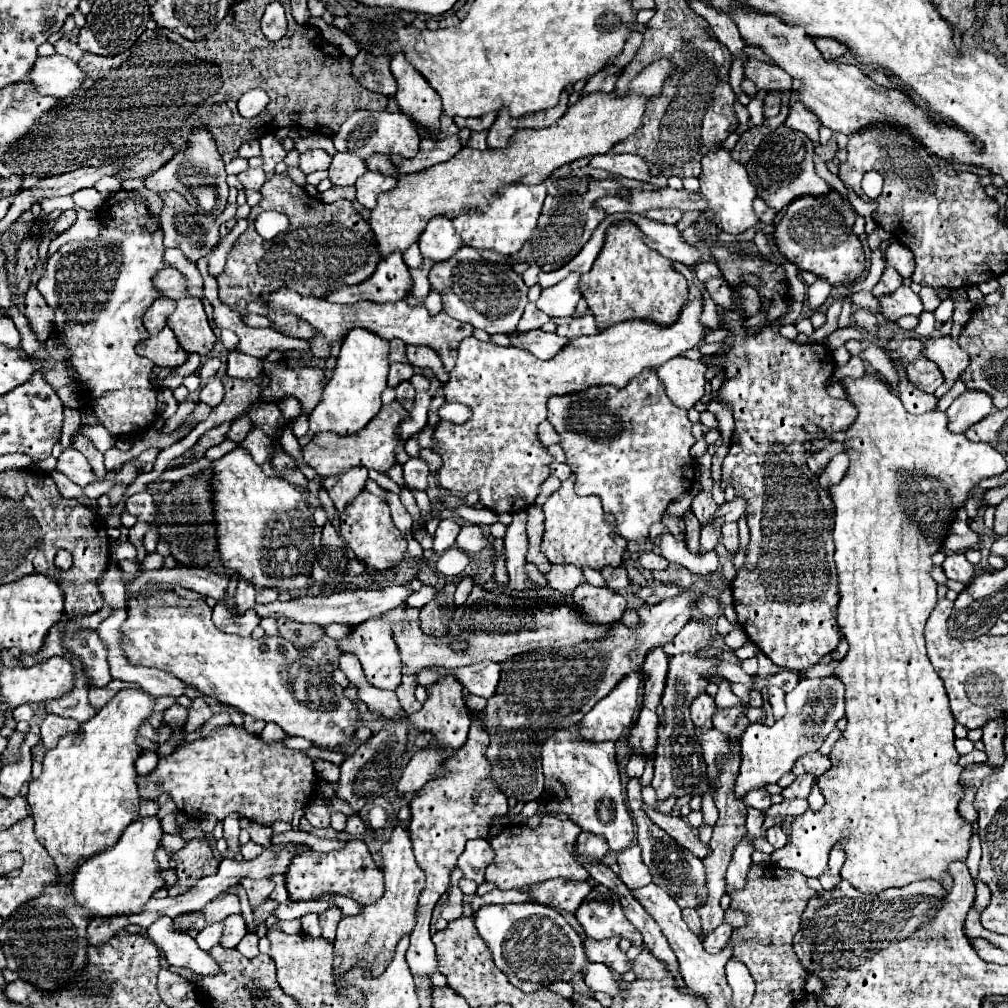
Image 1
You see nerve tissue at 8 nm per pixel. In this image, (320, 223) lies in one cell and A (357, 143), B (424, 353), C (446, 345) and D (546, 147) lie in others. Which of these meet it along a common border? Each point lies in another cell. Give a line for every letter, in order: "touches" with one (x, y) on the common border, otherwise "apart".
A: apart
B: apart
C: touches (291, 311)
D: touches (375, 238)

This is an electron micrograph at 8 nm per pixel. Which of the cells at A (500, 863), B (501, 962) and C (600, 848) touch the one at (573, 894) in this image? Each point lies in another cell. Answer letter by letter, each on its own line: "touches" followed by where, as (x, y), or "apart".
A: touches (560, 877)
B: touches (546, 905)
C: apart

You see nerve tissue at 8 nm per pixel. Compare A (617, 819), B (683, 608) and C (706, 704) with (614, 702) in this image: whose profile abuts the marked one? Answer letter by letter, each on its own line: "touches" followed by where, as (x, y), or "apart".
A: touches (592, 740)
B: touches (607, 694)
C: apart

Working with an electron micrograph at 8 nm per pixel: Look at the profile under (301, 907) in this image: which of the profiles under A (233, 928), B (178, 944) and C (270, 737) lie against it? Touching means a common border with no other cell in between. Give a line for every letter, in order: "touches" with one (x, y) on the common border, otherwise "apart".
A: apart
B: apart
C: apart

